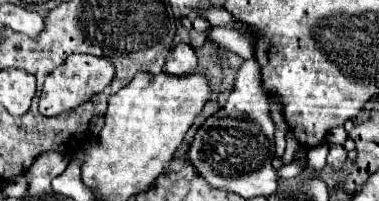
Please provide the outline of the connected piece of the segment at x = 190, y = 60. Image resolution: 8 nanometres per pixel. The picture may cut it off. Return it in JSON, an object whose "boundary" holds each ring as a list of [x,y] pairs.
{"boundary":[[[177,44],[171,50],[171,60],[165,62],[163,72],[169,76],[189,76],[197,70],[197,56],[195,50],[187,44]]]}

